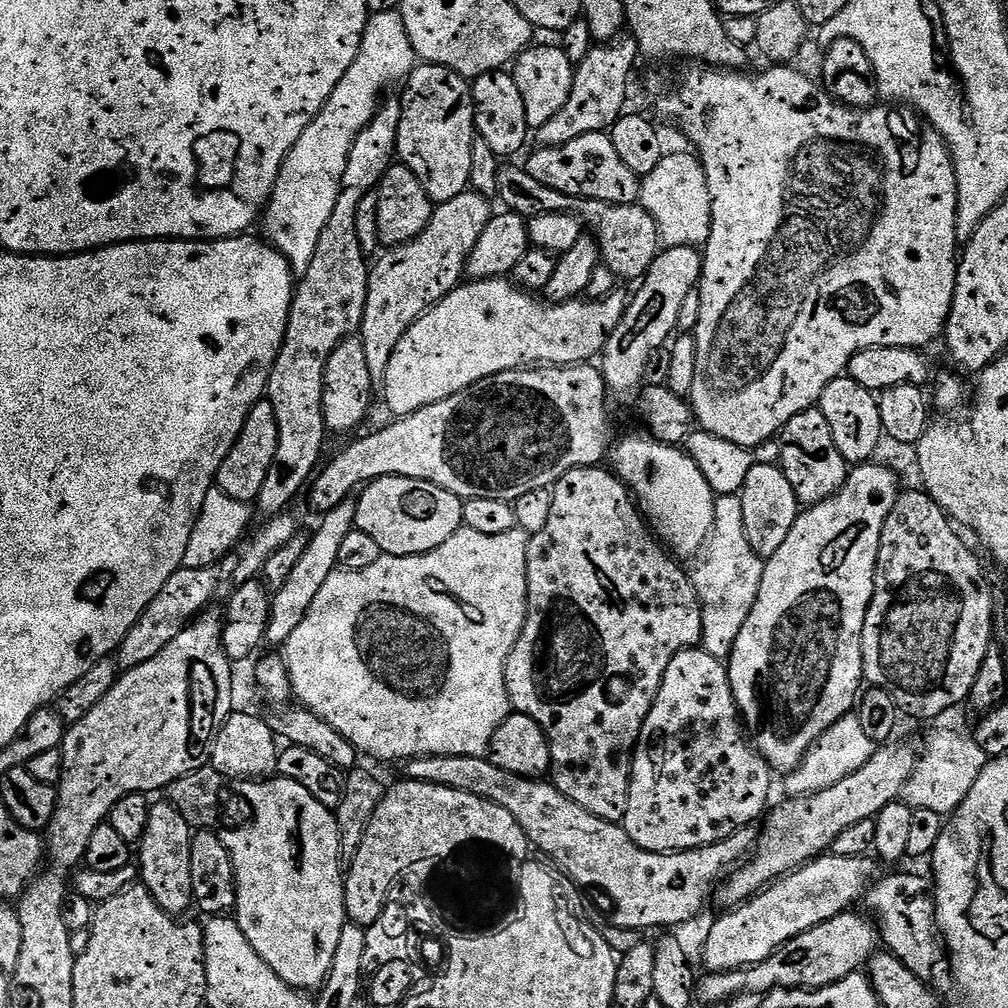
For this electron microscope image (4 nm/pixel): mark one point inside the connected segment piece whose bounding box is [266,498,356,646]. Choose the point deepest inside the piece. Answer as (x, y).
(289, 603)

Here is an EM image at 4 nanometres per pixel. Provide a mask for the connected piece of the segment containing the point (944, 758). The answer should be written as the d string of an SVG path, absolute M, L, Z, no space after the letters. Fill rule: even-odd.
M954 730L934 732L928 738L928 751L922 752L917 759L915 770L903 788L901 797L912 809L933 810L943 816L951 815L965 800L987 761L985 751L973 737L966 738Z

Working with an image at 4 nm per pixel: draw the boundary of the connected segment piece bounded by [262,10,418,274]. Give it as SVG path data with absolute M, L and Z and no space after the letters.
M399 10L371 13L362 46L358 46L358 58L354 58L354 62L350 62L350 70L342 74L342 82L334 86L334 94L330 94L318 118L314 118L314 122L306 126L302 138L294 142L290 154L282 162L272 199L262 213L263 235L267 243L287 258L293 273L302 274L310 270L310 262L314 262L318 238L322 238L322 230L326 230L326 222L338 203L350 146L354 146L356 135L374 118L382 103L380 92L386 91L388 84L395 80L403 81L417 63L416 51L414 46L410 46Z

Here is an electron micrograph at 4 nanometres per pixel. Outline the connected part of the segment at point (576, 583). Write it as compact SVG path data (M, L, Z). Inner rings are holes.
M604 466L575 468L567 472L557 484L553 484L551 489L554 506L550 506L550 518L546 521L546 527L538 530L538 534L531 536L528 542L526 554L528 613L522 634L506 662L506 690L513 709L534 718L534 722L542 726L550 742L552 759L550 780L556 785L556 789L566 794L570 802L578 802L582 810L590 810L590 814L611 824L620 824L626 818L626 802L630 798L632 756L636 753L636 743L640 741L642 726L650 714L654 698L658 698L658 690L662 686L666 666L670 666L670 658L674 658L674 654L682 650L695 648L700 644L702 604L692 584L691 575L687 571L684 573L675 564L677 561L669 555L665 545L648 527L648 521L644 519L632 493L628 491L628 486L617 478L615 472Z

